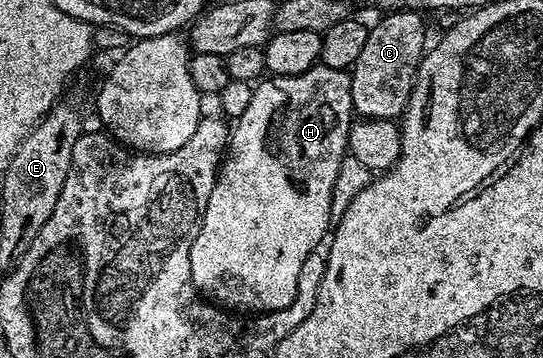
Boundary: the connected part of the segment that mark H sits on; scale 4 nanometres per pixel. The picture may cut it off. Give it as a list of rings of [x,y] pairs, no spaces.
[[[318,63],[312,69],[308,69],[307,72],[300,73],[294,77],[270,76],[268,79],[262,80],[254,88],[251,95],[251,103],[247,103],[247,111],[243,111],[243,115],[236,118],[235,124],[232,126],[229,144],[225,150],[221,167],[217,171],[217,181],[213,184],[213,190],[207,199],[207,207],[204,213],[201,214],[201,226],[197,229],[197,234],[191,247],[191,280],[193,280],[193,286],[204,294],[206,298],[212,299],[230,310],[244,311],[249,315],[279,311],[291,304],[291,299],[295,299],[297,294],[299,271],[303,267],[303,262],[307,260],[307,255],[318,252],[320,245],[317,244],[324,237],[326,240],[327,234],[331,229],[329,212],[333,209],[333,201],[335,202],[333,187],[337,182],[341,163],[347,156],[347,140],[353,116],[351,79],[349,78],[349,73],[343,69],[332,69]]]

